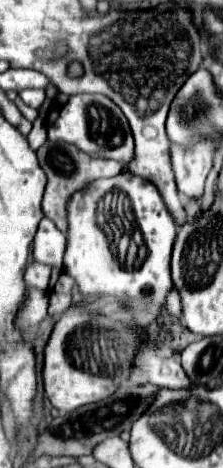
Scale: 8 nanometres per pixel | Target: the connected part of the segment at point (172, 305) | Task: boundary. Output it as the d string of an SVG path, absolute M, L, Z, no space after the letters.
M173 287L167 296L167 307L169 314L179 323L181 316L181 299L177 290Z

